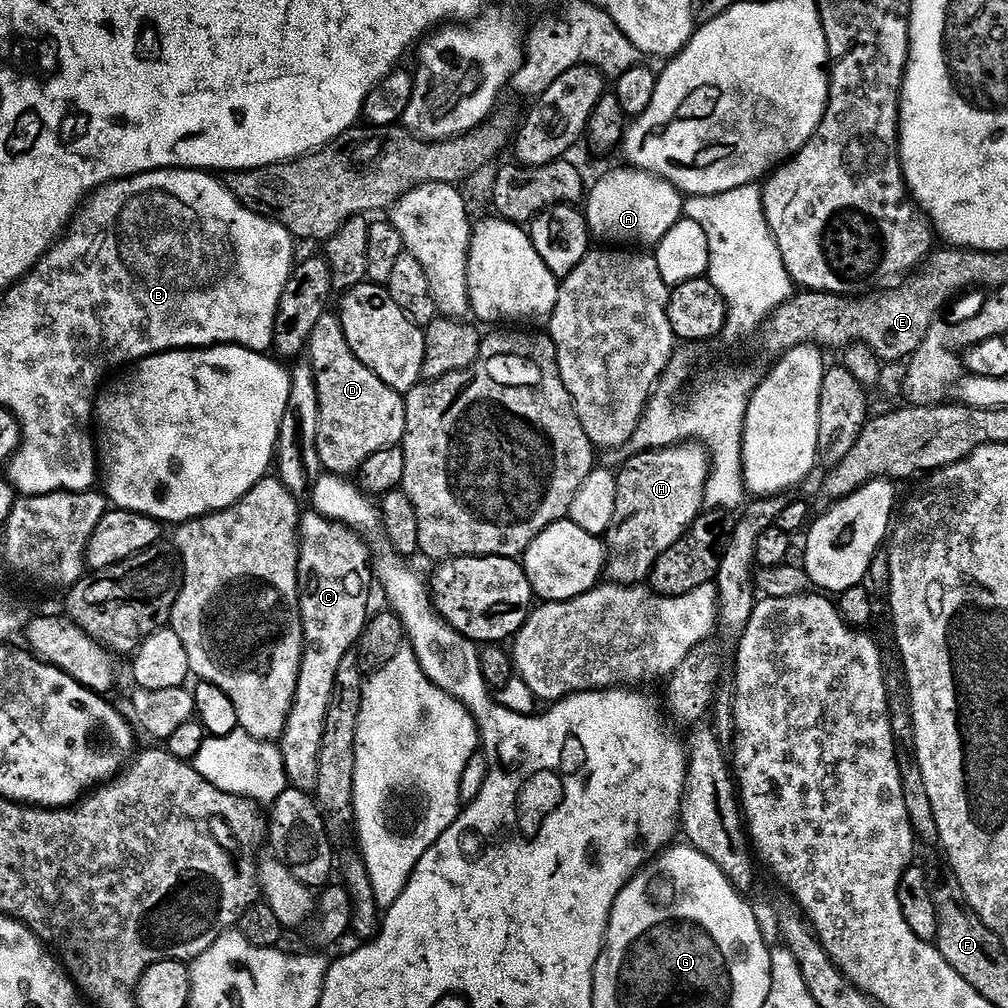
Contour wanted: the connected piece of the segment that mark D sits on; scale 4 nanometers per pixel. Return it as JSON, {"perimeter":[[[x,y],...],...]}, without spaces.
{"perimeter":[[[325,314],[322,318],[318,318],[308,339],[306,360],[312,365],[313,376],[317,382],[318,438],[316,449],[321,469],[325,473],[345,478],[351,477],[359,473],[366,458],[370,458],[378,450],[397,447],[403,441],[406,430],[404,396],[395,392],[390,386],[386,386],[386,382],[382,382],[378,374],[374,374],[362,362],[358,362],[354,350],[350,350],[346,342],[346,334],[342,330],[339,315]]]}

